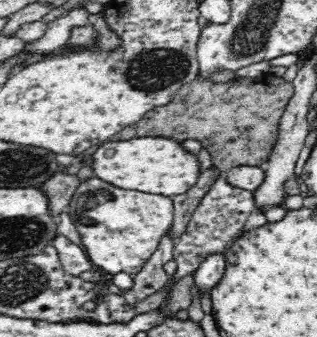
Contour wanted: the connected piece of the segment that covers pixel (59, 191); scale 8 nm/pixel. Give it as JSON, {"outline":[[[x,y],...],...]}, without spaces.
{"outline":[[[56,173],[50,180],[46,180],[42,184],[42,193],[46,195],[48,199],[48,209],[50,209],[50,215],[58,218],[59,214],[66,208],[74,196],[74,192],[81,184],[81,180],[77,176],[70,176],[70,174]]]}

